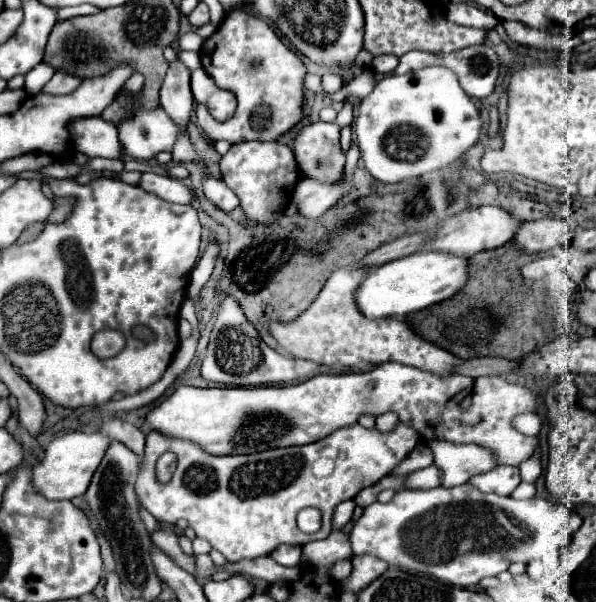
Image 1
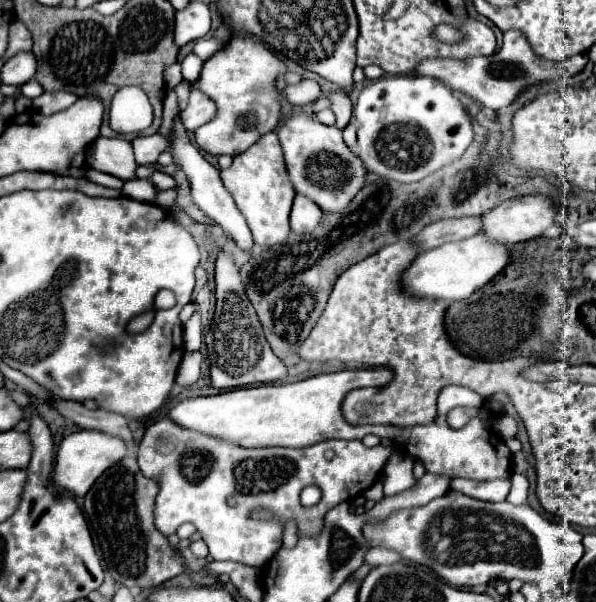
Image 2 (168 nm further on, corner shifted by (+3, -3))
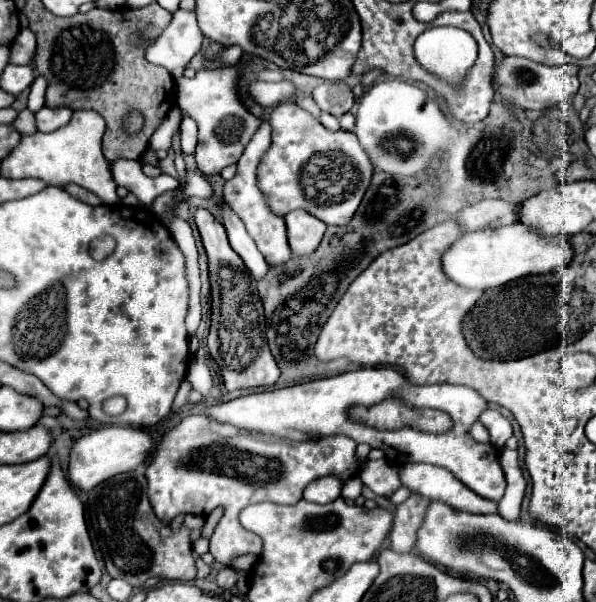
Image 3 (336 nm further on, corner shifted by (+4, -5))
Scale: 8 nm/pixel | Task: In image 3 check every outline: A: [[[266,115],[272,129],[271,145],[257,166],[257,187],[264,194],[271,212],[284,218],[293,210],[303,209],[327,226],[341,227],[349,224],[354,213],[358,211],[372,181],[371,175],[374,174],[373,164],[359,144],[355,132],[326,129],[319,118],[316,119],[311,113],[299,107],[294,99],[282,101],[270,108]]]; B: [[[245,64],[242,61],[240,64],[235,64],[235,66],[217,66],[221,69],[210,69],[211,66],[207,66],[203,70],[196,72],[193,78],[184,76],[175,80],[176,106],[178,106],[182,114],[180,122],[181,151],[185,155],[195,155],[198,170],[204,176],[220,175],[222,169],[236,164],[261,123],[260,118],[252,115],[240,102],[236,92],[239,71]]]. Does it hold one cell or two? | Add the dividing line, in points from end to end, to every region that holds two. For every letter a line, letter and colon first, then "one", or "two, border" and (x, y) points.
A: one
B: two, border (182, 116), (190, 116), (196, 124), (197, 142), (194, 154)

